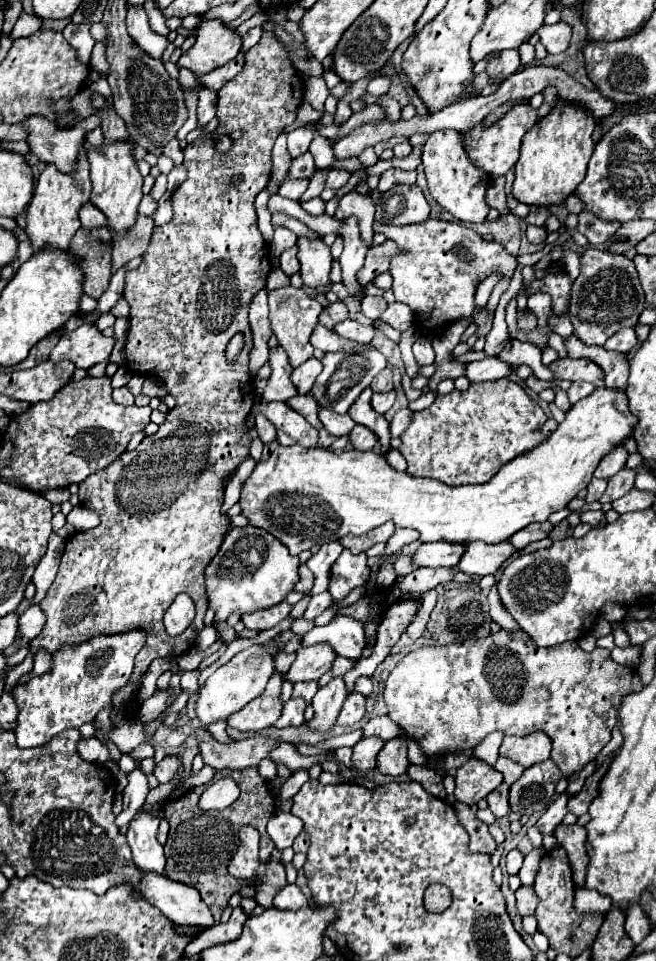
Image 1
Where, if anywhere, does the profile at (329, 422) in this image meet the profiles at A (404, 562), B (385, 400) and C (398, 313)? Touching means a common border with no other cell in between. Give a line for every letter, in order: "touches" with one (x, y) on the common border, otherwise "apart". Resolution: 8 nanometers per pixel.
A: apart
B: apart
C: apart

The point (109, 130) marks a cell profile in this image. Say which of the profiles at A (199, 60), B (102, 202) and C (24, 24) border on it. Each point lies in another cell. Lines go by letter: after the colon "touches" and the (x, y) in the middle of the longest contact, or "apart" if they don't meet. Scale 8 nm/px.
A: apart
B: touches (117, 140)
C: apart

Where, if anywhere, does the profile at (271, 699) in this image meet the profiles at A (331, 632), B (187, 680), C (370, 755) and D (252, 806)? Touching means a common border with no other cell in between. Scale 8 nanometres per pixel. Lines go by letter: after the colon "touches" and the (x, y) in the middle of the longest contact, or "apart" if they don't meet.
A: apart
B: apart
C: apart
D: apart

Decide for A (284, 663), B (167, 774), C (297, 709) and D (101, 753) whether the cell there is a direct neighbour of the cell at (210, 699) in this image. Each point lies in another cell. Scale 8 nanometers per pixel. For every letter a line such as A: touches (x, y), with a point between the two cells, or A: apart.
A: touches (273, 664)
B: apart
C: apart
D: apart

